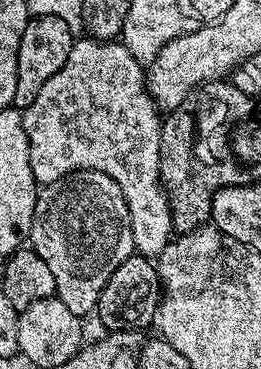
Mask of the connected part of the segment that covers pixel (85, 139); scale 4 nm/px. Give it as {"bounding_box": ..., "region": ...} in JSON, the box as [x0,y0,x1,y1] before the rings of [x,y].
{"bounding_box":[21,38,175,258],"region":[[[81,38],[74,39],[73,45],[71,46],[71,54],[67,54],[67,62],[65,65],[59,70],[55,70],[55,74],[51,74],[51,78],[47,78],[47,83],[43,85],[43,90],[39,90],[39,95],[35,97],[35,102],[31,102],[31,106],[27,106],[21,112],[23,130],[27,134],[27,146],[31,154],[31,174],[35,174],[38,185],[41,186],[50,184],[56,180],[61,180],[73,172],[86,172],[87,170],[95,170],[96,172],[107,174],[107,178],[115,178],[115,182],[119,184],[119,190],[123,190],[123,198],[127,202],[129,225],[133,231],[134,249],[142,256],[156,258],[156,256],[169,245],[170,239],[175,232],[173,223],[171,222],[169,194],[161,184],[161,175],[159,174],[159,142],[161,141],[161,122],[163,116],[156,102],[153,101],[152,96],[149,94],[145,82],[146,69],[134,58],[131,54],[131,50],[125,48],[124,43],[95,40],[92,38],[84,39],[85,40],[81,40]]]}

